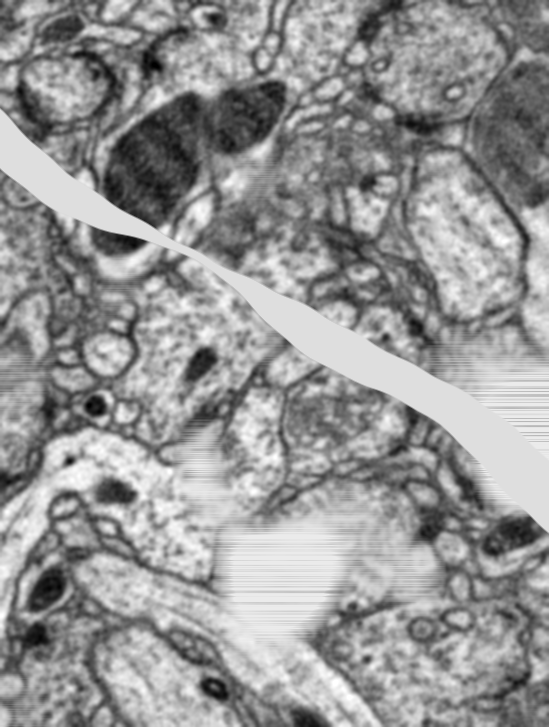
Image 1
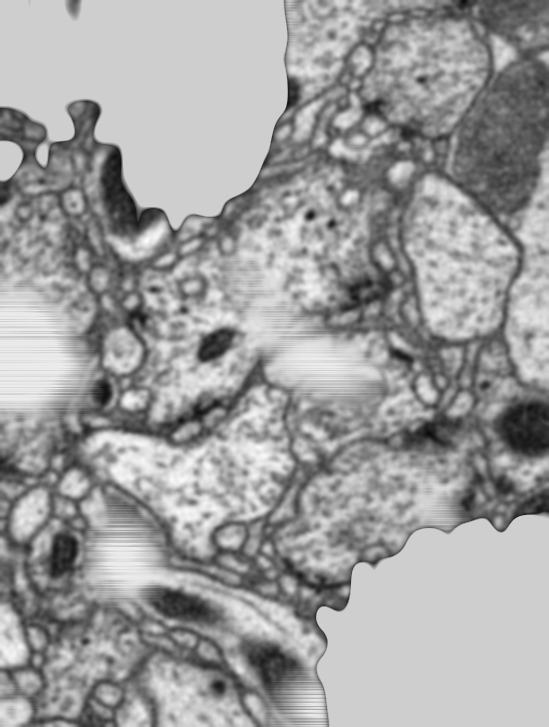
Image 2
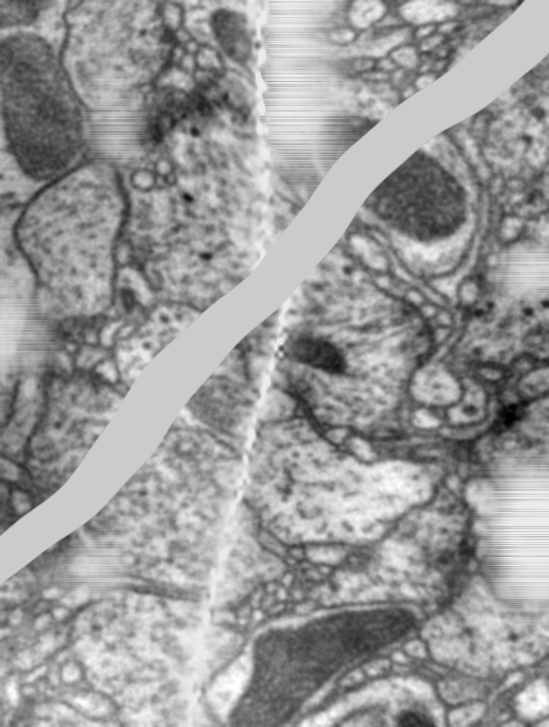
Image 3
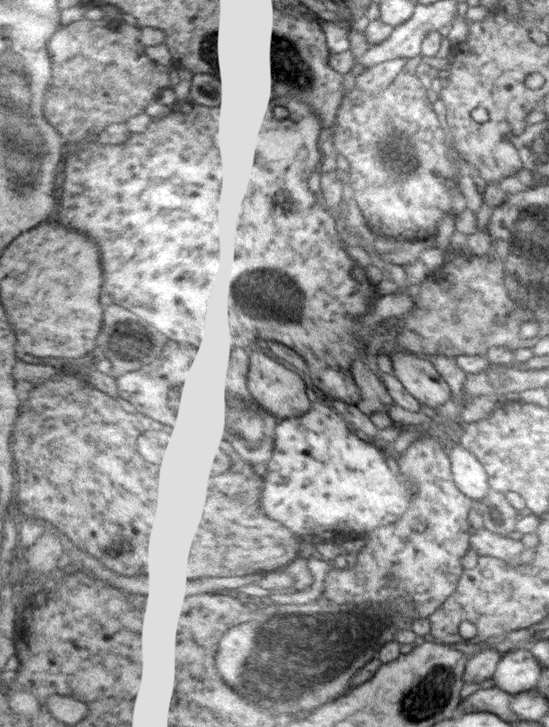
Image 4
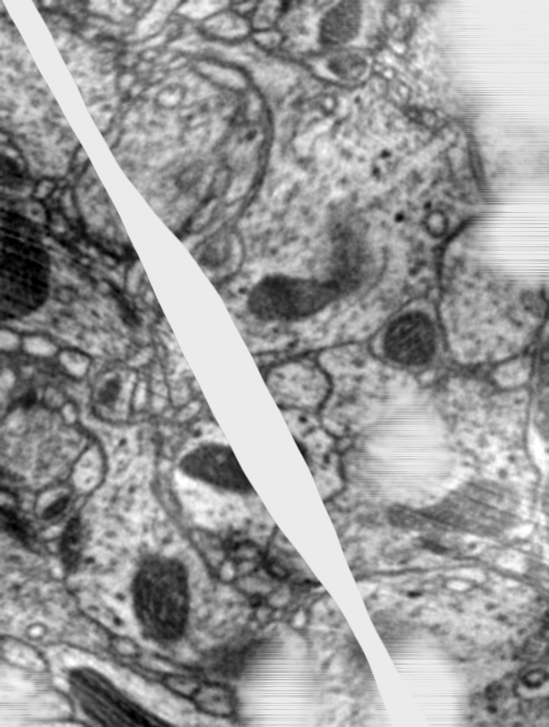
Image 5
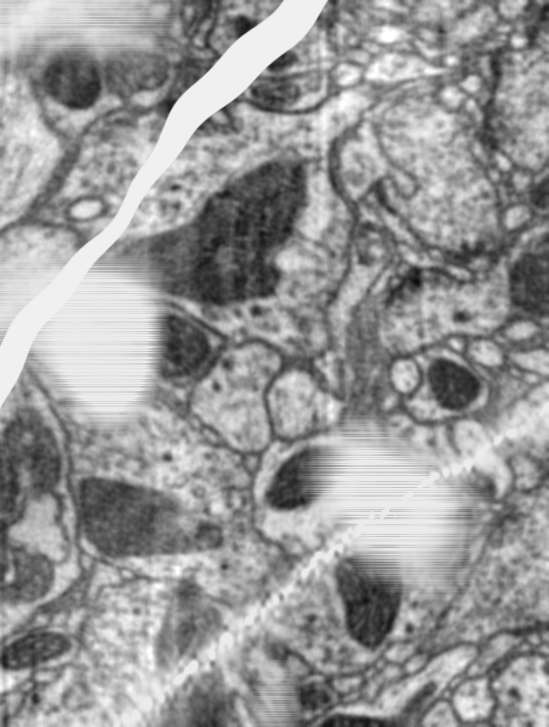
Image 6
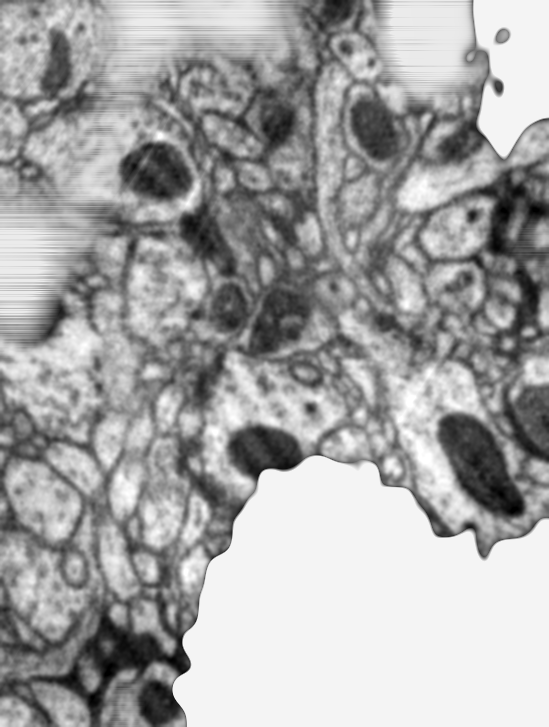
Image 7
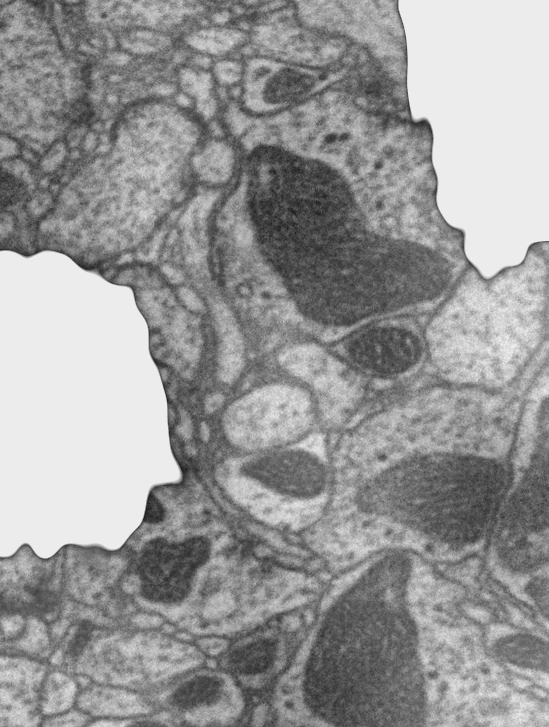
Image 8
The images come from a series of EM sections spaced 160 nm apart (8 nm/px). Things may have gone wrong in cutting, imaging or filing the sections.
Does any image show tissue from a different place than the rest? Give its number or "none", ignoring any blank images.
7

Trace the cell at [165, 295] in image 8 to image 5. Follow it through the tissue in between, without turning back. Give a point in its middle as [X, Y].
[0, 262]

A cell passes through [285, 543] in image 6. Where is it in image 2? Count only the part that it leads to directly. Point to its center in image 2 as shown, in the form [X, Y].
[237, 474]

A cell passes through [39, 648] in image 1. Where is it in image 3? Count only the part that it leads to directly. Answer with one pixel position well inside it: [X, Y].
[456, 689]

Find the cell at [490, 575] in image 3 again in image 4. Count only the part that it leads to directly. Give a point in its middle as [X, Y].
[499, 518]

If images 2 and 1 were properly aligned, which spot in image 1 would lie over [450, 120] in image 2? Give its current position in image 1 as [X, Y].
[461, 104]

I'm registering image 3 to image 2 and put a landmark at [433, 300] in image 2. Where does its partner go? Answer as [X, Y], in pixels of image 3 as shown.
[103, 265]

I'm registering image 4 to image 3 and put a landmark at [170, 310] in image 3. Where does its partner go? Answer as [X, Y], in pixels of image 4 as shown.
[166, 337]

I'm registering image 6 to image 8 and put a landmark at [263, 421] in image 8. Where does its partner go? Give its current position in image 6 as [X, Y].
[309, 422]

